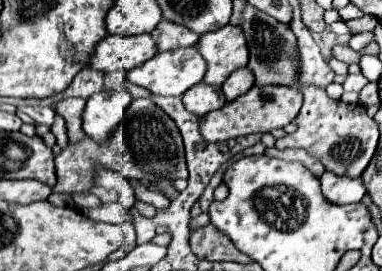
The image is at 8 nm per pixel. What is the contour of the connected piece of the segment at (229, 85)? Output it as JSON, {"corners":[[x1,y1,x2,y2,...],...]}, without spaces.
{"corners":[[242,67,242,69,232,71,232,75,224,81,222,91,228,101,234,101,236,97,244,95,252,85,254,85,254,73,248,67]]}

